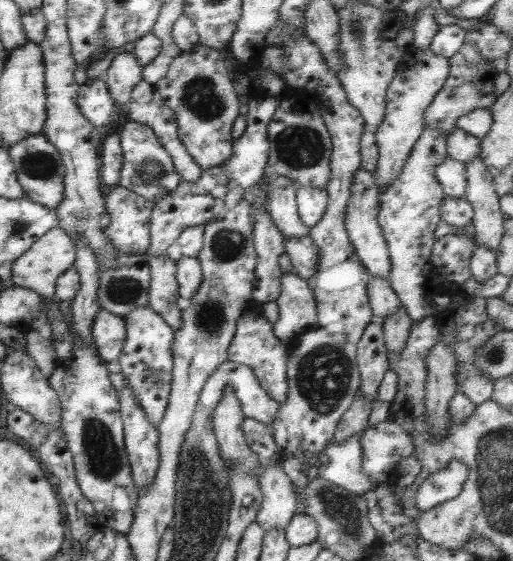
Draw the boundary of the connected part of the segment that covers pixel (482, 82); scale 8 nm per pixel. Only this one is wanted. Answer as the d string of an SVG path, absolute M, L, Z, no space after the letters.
M463 43L450 58L450 71L443 88L434 96L424 114L424 128L443 134L453 132L457 119L476 108L487 108L496 101L494 80L496 72L471 43Z

